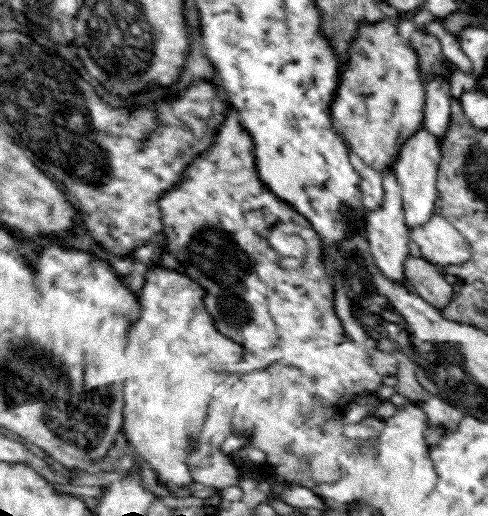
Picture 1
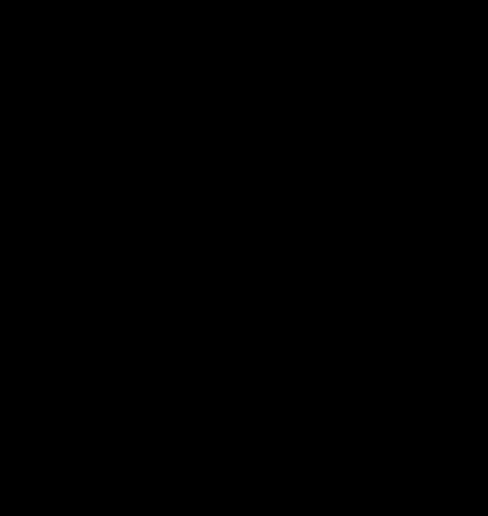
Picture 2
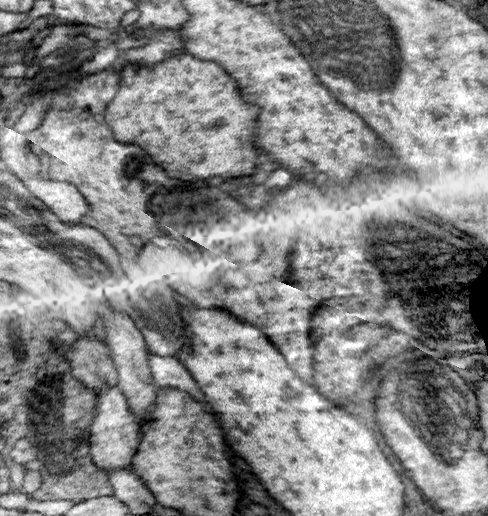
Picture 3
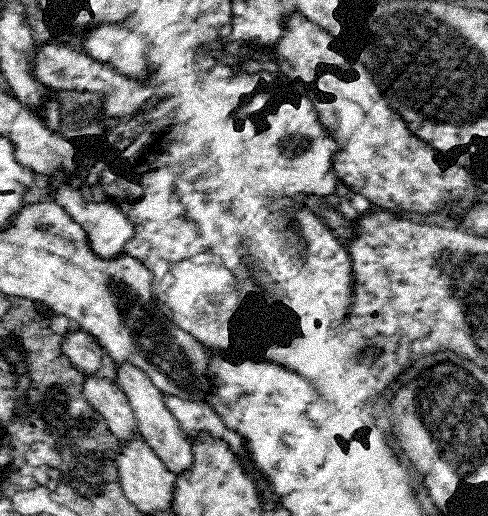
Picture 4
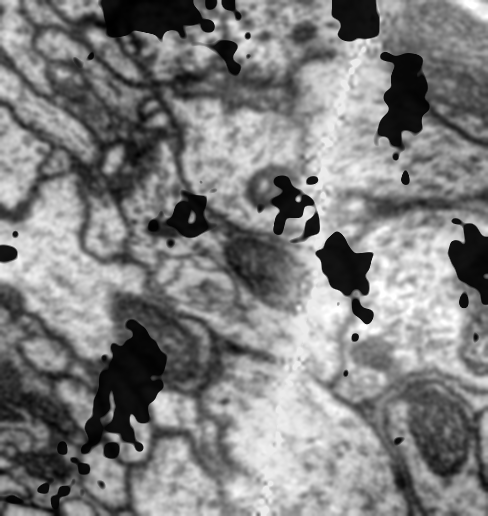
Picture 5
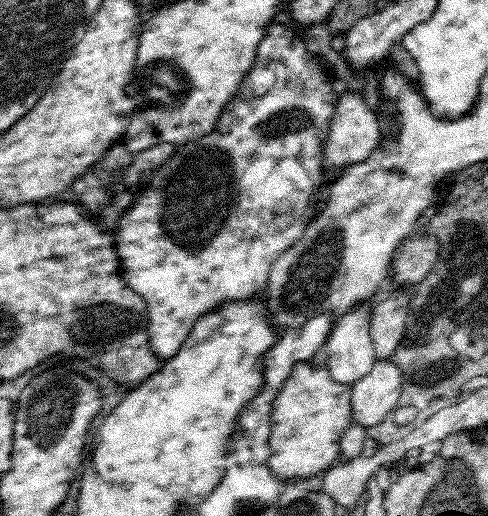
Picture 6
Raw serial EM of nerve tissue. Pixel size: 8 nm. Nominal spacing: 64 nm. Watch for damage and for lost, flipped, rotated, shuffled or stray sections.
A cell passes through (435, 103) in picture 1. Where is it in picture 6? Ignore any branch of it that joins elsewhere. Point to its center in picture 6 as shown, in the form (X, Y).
(352, 442)

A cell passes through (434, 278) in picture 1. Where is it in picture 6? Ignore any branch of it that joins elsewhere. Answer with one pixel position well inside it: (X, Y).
(414, 258)

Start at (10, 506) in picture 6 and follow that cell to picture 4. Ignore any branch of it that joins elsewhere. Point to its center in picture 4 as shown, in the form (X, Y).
(445, 423)

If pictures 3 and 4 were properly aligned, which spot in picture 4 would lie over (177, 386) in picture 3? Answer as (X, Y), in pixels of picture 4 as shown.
(197, 421)

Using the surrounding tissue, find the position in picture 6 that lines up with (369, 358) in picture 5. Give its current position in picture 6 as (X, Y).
(124, 326)

